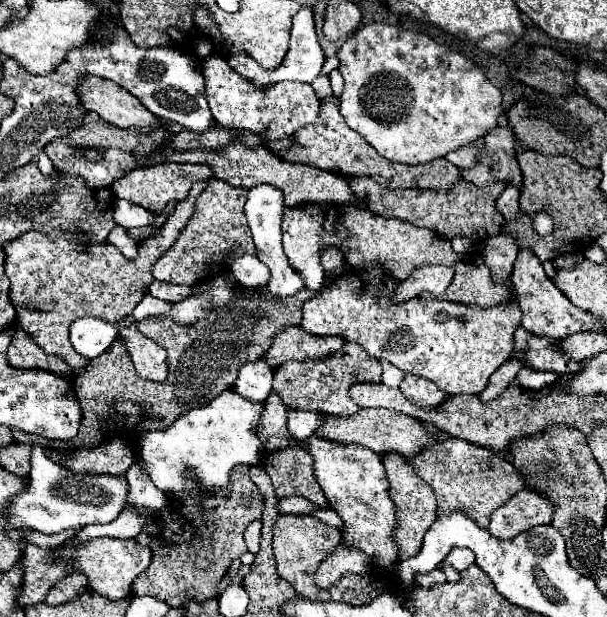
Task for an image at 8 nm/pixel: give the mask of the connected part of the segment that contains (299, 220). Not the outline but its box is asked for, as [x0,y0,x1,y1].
[282,205,348,291]

